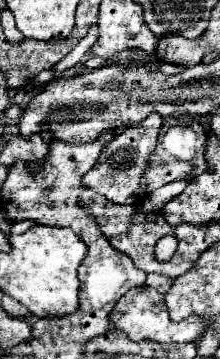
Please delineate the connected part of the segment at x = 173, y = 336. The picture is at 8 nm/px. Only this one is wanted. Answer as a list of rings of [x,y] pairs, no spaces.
[[[144,287],[140,293],[134,293],[130,289],[120,303],[116,303],[110,321],[116,325],[116,329],[124,331],[130,341],[154,341],[154,343],[186,343],[196,341],[200,333],[204,331],[204,319],[200,317],[188,317],[186,321],[172,323],[168,317],[168,311],[164,307],[164,295],[160,295],[156,289]]]

